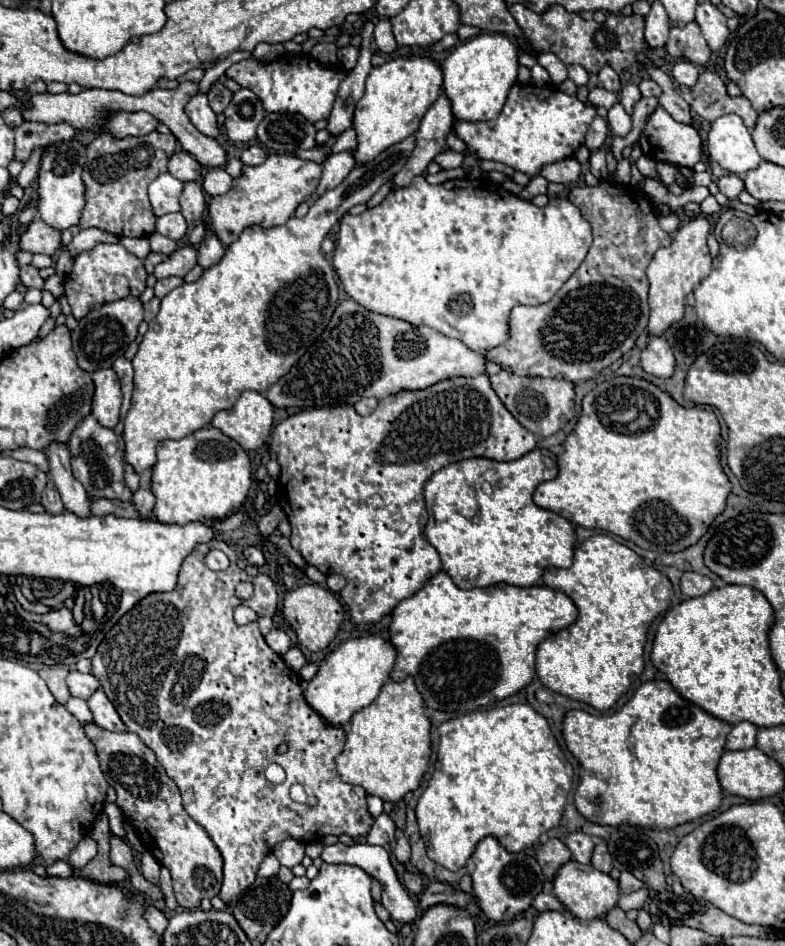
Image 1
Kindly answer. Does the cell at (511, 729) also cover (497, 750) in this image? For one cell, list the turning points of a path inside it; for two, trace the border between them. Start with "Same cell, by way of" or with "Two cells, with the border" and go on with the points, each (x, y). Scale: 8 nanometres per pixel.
Same cell, by way of (491, 749)

